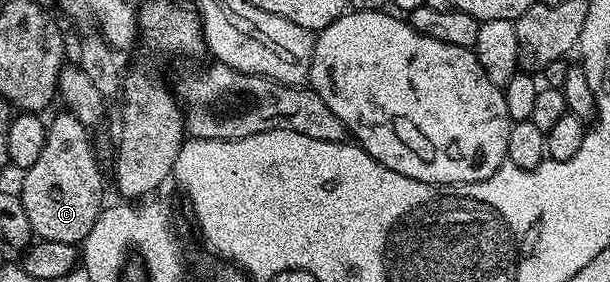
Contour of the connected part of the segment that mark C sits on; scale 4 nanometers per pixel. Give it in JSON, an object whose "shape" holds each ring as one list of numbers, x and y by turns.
{"shape":[[62,114,47,123,45,149,41,157,22,172,23,188,18,188,17,193,25,205,29,225,33,225,39,239,79,245,88,237,105,206,103,171,91,144,92,132,77,121,77,117]]}

